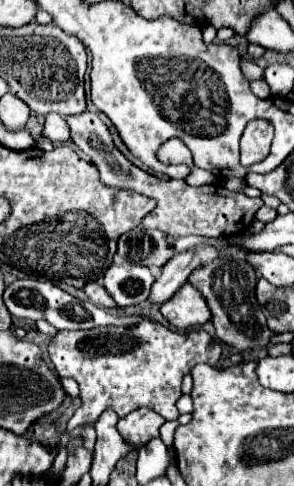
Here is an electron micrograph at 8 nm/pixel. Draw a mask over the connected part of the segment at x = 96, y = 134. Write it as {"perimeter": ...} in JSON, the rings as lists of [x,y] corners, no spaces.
{"perimeter":[[[84,112],[76,114],[72,118],[64,118],[70,126],[70,136],[72,142],[98,166],[100,170],[100,180],[106,186],[116,186],[116,188],[128,188],[138,194],[144,194],[148,198],[156,200],[156,208],[142,220],[144,228],[158,228],[164,234],[170,236],[230,236],[230,234],[240,234],[246,230],[246,226],[252,224],[256,210],[264,204],[262,198],[248,198],[240,192],[232,192],[224,186],[214,188],[210,186],[188,186],[184,180],[168,180],[168,178],[156,178],[140,168],[136,168],[132,162],[128,162],[112,144],[110,132],[100,120],[98,114],[94,112]]]}

